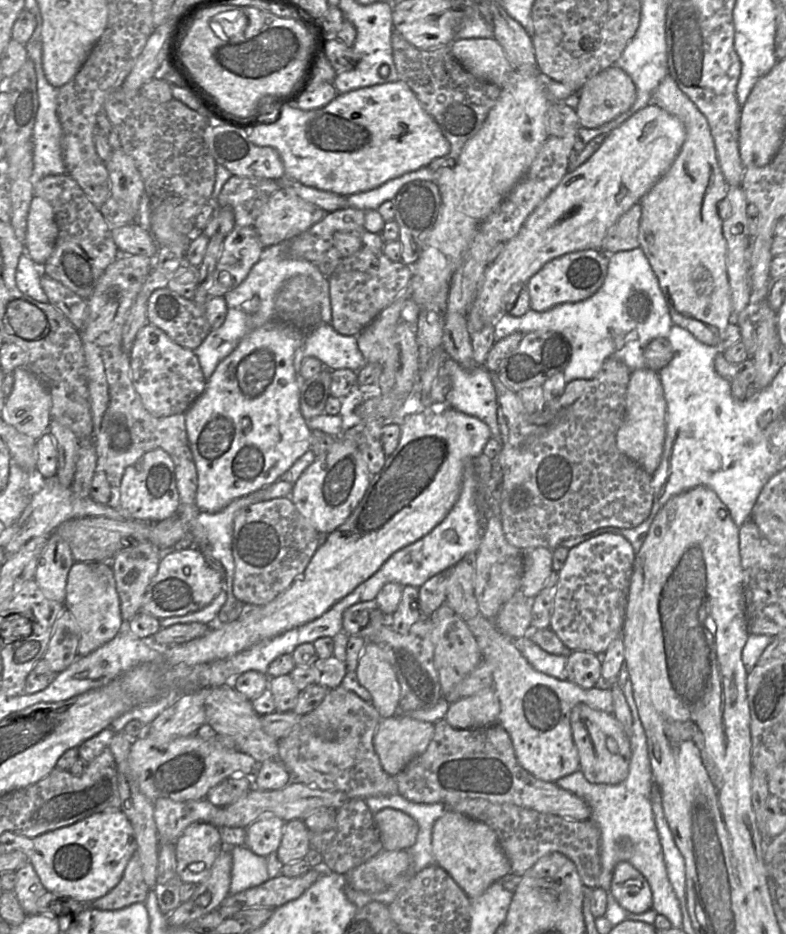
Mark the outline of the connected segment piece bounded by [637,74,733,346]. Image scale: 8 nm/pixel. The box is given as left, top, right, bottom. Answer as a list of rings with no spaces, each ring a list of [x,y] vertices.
[[[669,74],[665,76],[659,86],[653,92],[651,102],[664,109],[668,113],[674,115],[683,123],[686,130],[686,139],[683,146],[681,147],[680,152],[678,153],[668,171],[643,196],[639,203],[637,203],[641,205],[642,209],[639,226],[639,246],[643,250],[658,279],[660,289],[668,304],[674,325],[678,325],[688,330],[697,340],[706,345],[718,346],[728,325],[733,322],[732,296],[727,274],[727,243],[722,230],[723,220],[721,219],[718,211],[718,204],[727,195],[728,185],[719,167],[714,141],[706,117],[699,111],[699,109],[689,99],[689,97],[680,90],[675,80]]]

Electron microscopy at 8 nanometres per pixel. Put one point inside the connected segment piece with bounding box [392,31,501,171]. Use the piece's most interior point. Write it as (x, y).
(459, 102)

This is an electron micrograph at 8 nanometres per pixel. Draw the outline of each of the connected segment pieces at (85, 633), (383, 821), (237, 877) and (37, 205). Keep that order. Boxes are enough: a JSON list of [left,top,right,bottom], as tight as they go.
[[64,562,125,656],[375,808,418,850],[230,846,270,894],[26,195,58,266]]

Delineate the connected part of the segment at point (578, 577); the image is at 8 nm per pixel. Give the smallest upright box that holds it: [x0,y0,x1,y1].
[550,533,634,654]

